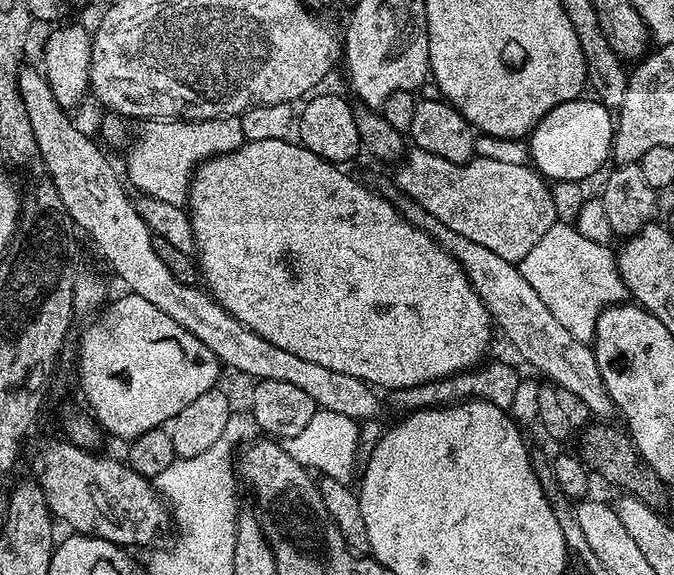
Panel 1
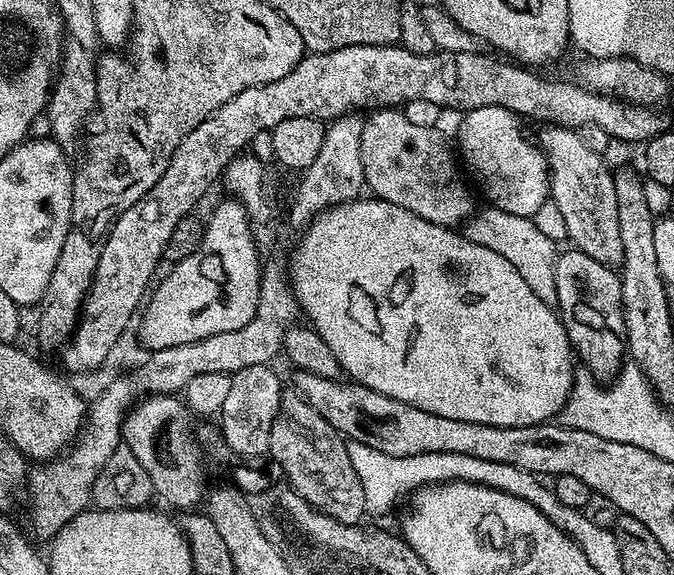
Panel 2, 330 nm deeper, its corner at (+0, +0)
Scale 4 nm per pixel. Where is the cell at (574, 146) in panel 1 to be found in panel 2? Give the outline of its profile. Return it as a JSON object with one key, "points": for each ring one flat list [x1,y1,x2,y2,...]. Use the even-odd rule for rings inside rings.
{"points":[[482,106,478,110,470,110,464,113,464,121,460,127,458,143,460,143,459,155,462,164,472,171,478,187,484,191,484,196,489,205,498,210,506,210,506,214,518,214,519,216,532,217,550,199,548,187,548,160,535,143,532,144,520,133,521,117,515,112,506,110,502,106]]}

